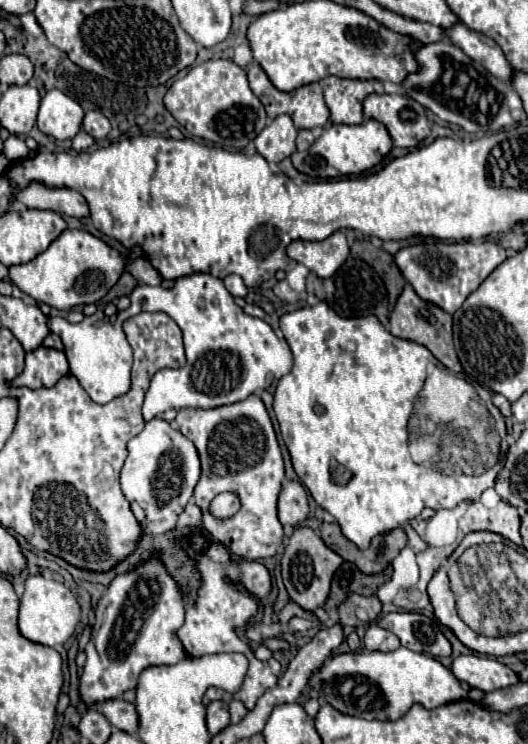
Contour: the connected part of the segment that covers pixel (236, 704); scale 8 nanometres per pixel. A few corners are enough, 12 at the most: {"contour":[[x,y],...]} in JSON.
{"contour":[[243,702],[229,704],[231,724],[241,722],[247,714]]}

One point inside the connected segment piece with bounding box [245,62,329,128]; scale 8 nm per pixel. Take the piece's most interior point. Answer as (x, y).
(306, 106)

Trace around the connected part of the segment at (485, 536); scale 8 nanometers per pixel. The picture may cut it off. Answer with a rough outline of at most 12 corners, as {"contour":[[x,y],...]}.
{"contour":[[471,532],[465,540],[473,544],[503,542],[501,536],[491,532]]}

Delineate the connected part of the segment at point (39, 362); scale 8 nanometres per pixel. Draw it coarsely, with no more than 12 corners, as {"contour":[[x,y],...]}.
{"contour":[[61,350],[25,354],[23,386],[51,388],[69,374]]}

